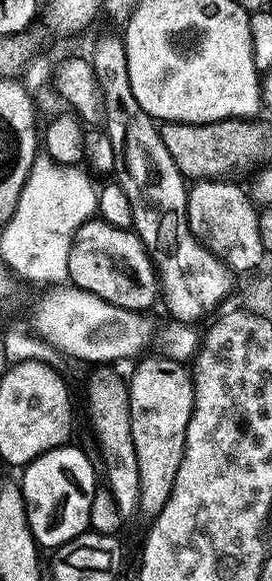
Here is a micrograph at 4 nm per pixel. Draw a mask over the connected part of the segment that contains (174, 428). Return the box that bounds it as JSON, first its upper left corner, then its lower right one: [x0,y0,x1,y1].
[128,354,194,518]

